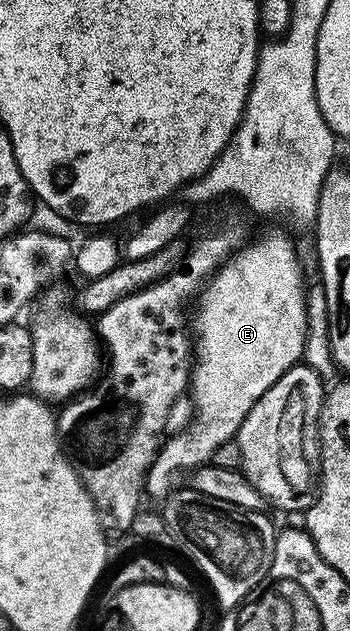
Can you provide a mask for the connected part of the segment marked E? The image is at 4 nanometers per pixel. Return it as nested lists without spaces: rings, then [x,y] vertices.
[[[268,232],[265,236],[260,236],[256,241],[245,243],[240,251],[233,256],[228,257],[223,264],[217,268],[207,284],[204,285],[199,297],[198,303],[195,305],[196,317],[191,317],[190,332],[194,337],[194,363],[190,373],[190,397],[196,403],[196,424],[192,425],[188,433],[181,438],[177,444],[171,442],[165,443],[161,447],[160,452],[156,456],[156,460],[152,464],[152,469],[148,471],[147,491],[152,492],[161,498],[167,497],[173,491],[176,479],[180,476],[183,468],[196,470],[201,466],[207,465],[219,453],[220,448],[226,446],[236,436],[236,433],[244,427],[244,419],[250,414],[250,410],[260,401],[262,394],[266,394],[266,390],[270,390],[270,386],[274,386],[274,382],[278,382],[278,378],[282,378],[282,374],[286,374],[286,370],[290,370],[295,364],[301,363],[304,355],[304,339],[306,338],[306,302],[304,301],[304,289],[306,287],[306,275],[304,276],[304,268],[300,265],[300,260],[296,257],[296,244],[284,232]]]

